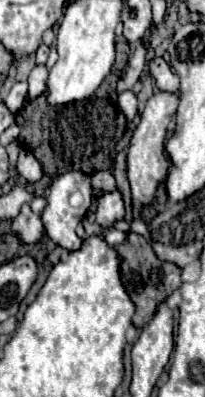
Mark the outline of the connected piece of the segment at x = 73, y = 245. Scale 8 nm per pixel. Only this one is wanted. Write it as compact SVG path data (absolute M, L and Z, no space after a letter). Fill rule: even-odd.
M68 171L66 175L60 175L50 191L48 191L48 207L42 213L42 223L46 227L46 235L62 249L66 251L76 251L82 247L82 239L76 235L76 225L82 221L82 217L86 215L86 211L92 205L92 185L90 185L90 177L82 175L78 171ZM78 191L78 205L72 203L72 195Z

